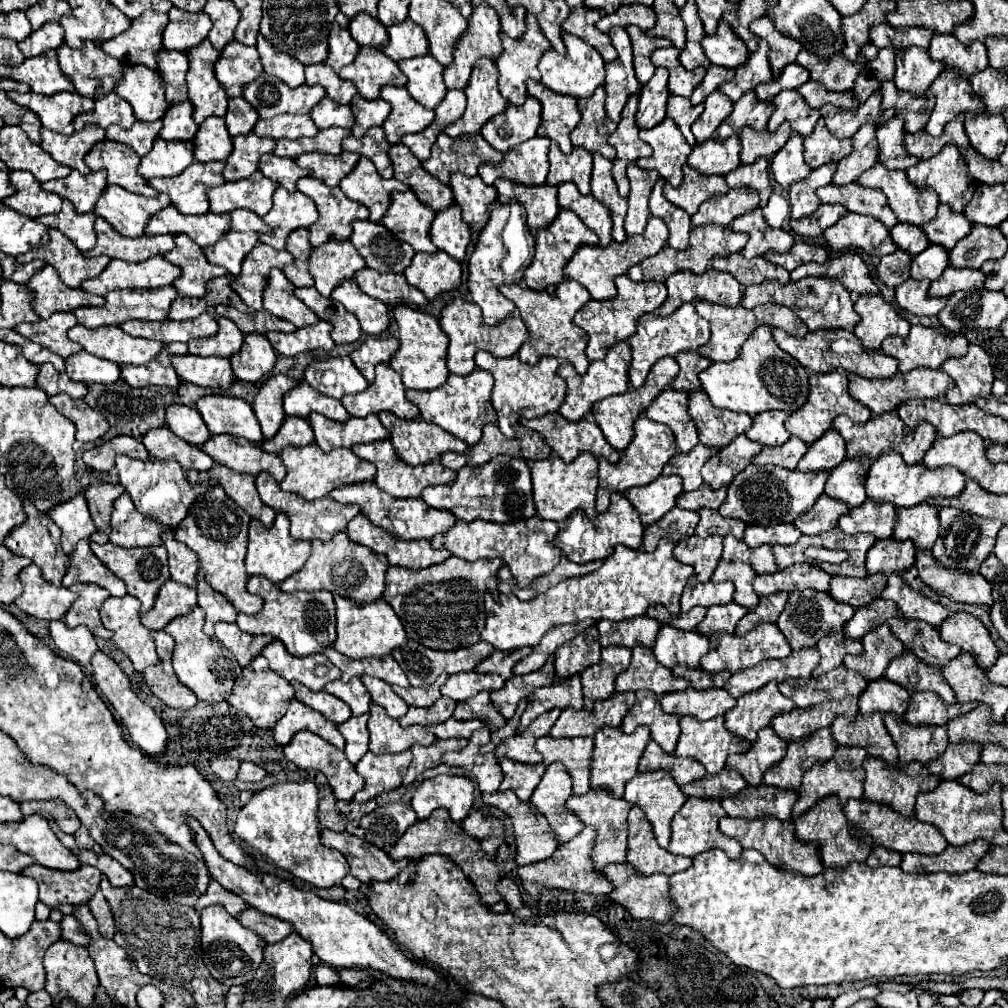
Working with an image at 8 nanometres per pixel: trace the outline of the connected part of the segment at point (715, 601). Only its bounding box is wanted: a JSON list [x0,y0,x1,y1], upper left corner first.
[681,576,733,612]

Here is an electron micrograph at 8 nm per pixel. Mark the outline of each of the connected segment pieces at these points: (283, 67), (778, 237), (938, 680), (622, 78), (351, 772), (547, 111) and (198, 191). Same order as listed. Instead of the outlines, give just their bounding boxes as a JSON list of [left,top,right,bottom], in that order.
[[257,34,305,88],[731,208,795,260],[885,652,955,704],[605,28,643,122],[283,732,363,800],[527,82,581,154],[149,162,225,214]]

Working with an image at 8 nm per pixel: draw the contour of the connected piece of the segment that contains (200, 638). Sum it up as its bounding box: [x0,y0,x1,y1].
[165,608,243,704]

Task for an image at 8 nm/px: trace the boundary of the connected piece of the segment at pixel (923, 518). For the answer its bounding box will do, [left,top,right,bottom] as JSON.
[893,504,939,550]

